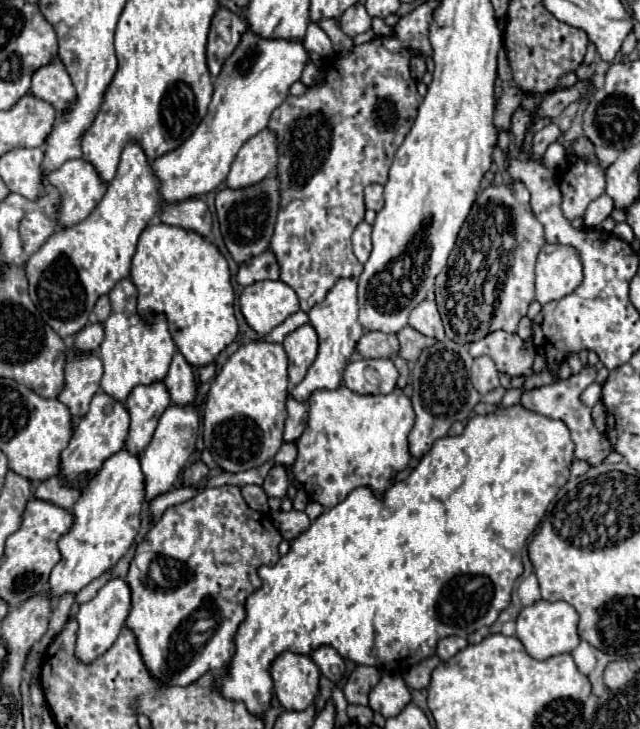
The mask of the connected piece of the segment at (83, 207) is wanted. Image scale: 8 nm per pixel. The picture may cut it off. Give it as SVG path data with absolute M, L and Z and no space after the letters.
M84 159L66 161L60 169L52 171L48 181L60 193L58 203L60 229L68 229L84 221L106 193L106 183L100 181L96 169Z

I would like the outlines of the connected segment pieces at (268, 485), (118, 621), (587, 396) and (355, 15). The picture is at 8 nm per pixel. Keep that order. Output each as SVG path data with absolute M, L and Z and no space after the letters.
M272 467L268 477L264 479L264 491L268 497L286 497L286 489L288 489L288 473L286 469L280 467Z
M110 579L92 601L80 605L78 615L76 615L76 621L78 621L76 649L74 649L76 659L84 665L90 665L94 659L106 653L118 639L128 611L130 611L130 589L126 587L124 579Z
M592 383L582 393L582 403L586 403L588 407L594 407L600 401L600 397L602 397L602 385L600 383Z
M356 3L352 5L350 9L344 11L342 19L340 19L340 29L348 35L348 37L354 37L358 33L364 33L370 29L370 21L372 17L368 15L366 7L362 3Z

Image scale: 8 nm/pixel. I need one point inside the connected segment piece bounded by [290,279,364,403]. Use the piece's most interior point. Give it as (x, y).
(335, 319)

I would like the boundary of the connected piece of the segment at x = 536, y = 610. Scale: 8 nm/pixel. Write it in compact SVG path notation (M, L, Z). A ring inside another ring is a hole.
M536 601L524 607L516 619L518 639L522 641L526 651L538 661L544 661L562 653L572 653L580 643L576 629L578 629L578 613L566 601L554 601L554 603Z

